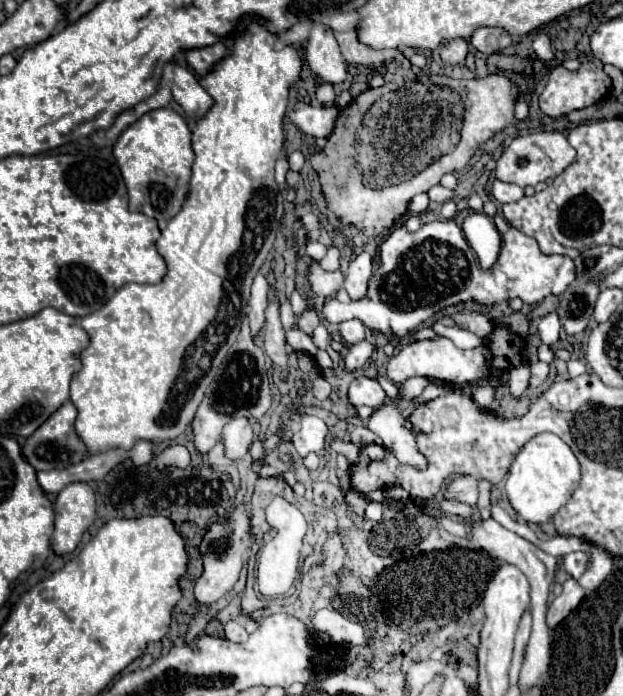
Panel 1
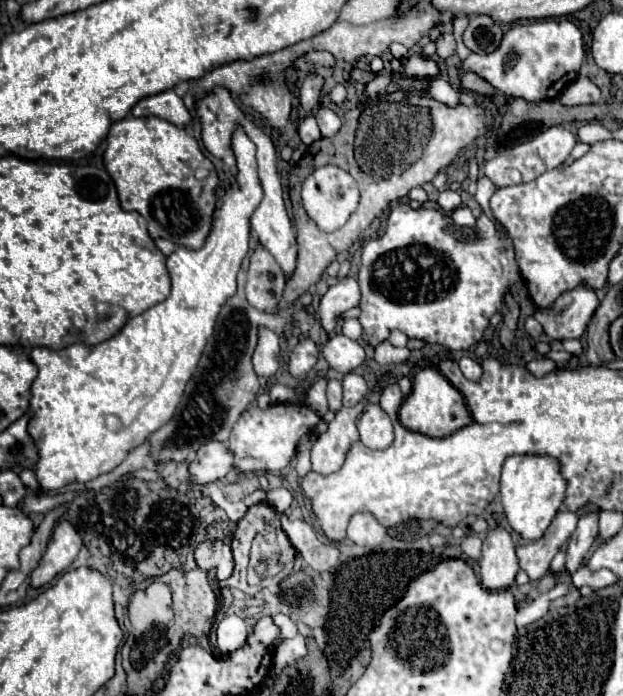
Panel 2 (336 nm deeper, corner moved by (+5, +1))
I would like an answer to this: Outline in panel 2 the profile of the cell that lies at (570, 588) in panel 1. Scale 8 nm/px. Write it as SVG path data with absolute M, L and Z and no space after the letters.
M589 513L589 515L581 517L575 533L569 539L567 563L565 563L565 571L569 575L573 575L583 565L585 555L589 553L595 537L597 537L597 517L599 517L597 513Z

